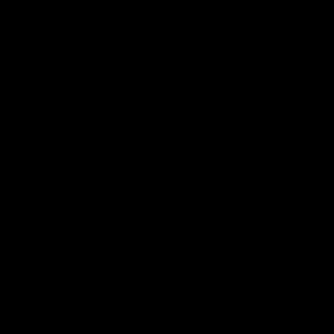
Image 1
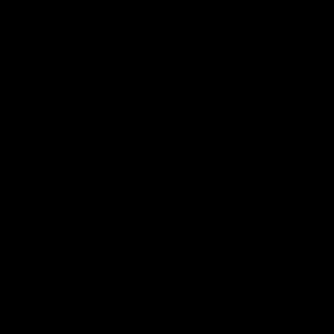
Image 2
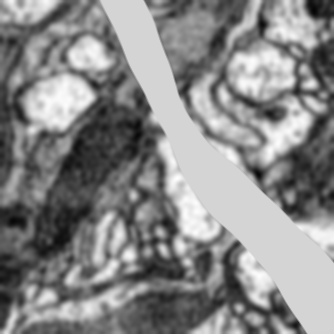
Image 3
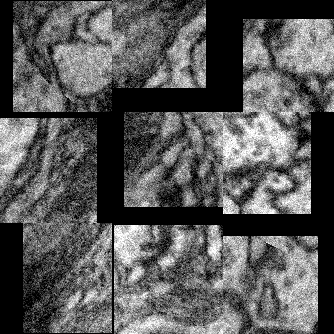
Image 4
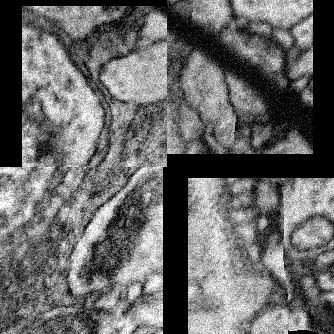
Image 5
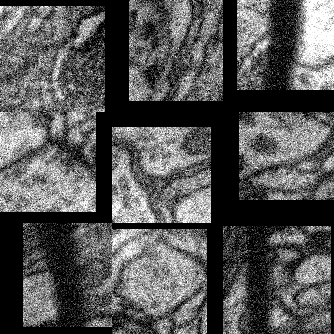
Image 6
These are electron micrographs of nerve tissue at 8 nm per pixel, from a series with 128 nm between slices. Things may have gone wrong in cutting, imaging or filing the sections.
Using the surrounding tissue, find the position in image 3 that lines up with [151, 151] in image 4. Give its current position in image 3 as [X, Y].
[99, 199]

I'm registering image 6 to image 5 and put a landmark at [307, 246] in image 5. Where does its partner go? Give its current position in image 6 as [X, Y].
[317, 308]

